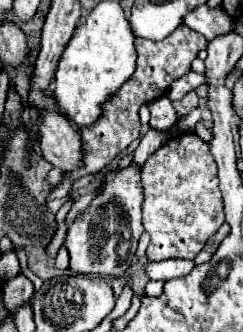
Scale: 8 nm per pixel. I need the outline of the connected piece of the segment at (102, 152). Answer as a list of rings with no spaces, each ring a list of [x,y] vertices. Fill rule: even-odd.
[[[179,25],[179,29],[175,29],[175,33],[171,33],[169,37],[165,37],[161,43],[143,38],[135,39],[135,49],[137,51],[137,60],[135,73],[131,75],[131,81],[125,81],[123,87],[115,93],[115,99],[107,101],[103,105],[103,115],[99,117],[99,121],[81,131],[81,139],[83,139],[83,167],[73,171],[73,173],[65,173],[65,181],[63,185],[55,187],[49,195],[49,199],[59,199],[65,197],[69,193],[71,181],[87,175],[87,173],[97,173],[103,167],[107,167],[131,141],[135,141],[139,137],[139,107],[143,103],[149,103],[161,95],[165,95],[169,91],[169,85],[179,79],[181,75],[185,75],[187,71],[191,71],[191,61],[197,57],[197,53],[201,49],[207,47],[207,39],[201,37],[201,33],[191,31],[187,25]]]

